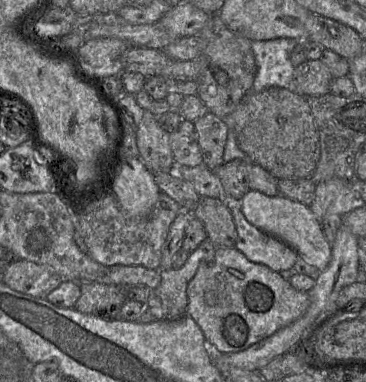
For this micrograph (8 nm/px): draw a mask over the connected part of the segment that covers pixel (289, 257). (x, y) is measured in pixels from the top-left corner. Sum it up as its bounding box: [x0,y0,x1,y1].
[229,202,298,271]

